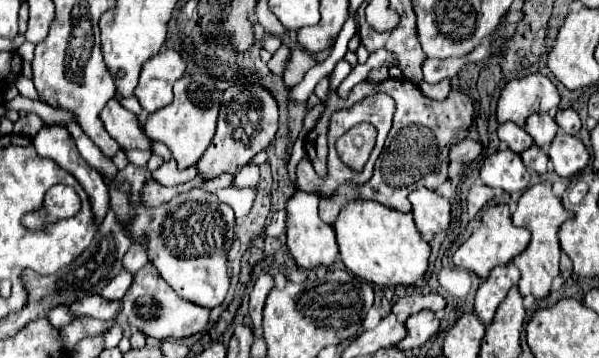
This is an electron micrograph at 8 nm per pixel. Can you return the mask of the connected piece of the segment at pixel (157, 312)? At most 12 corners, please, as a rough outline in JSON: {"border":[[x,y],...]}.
{"border":[[147,263],[123,297],[129,325],[155,339],[207,327],[209,309],[181,299]]}

